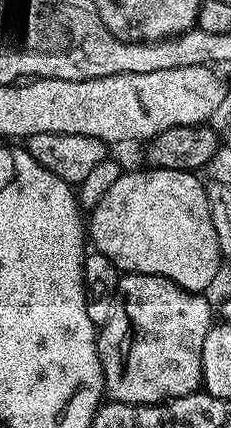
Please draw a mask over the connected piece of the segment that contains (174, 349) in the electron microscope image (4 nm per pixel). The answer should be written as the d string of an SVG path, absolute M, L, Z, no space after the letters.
M128 272L120 275L109 320L97 332L99 361L103 367L106 395L117 404L161 404L200 391L203 383L201 346L213 326L213 304L206 295L187 292L172 280L149 274Z

